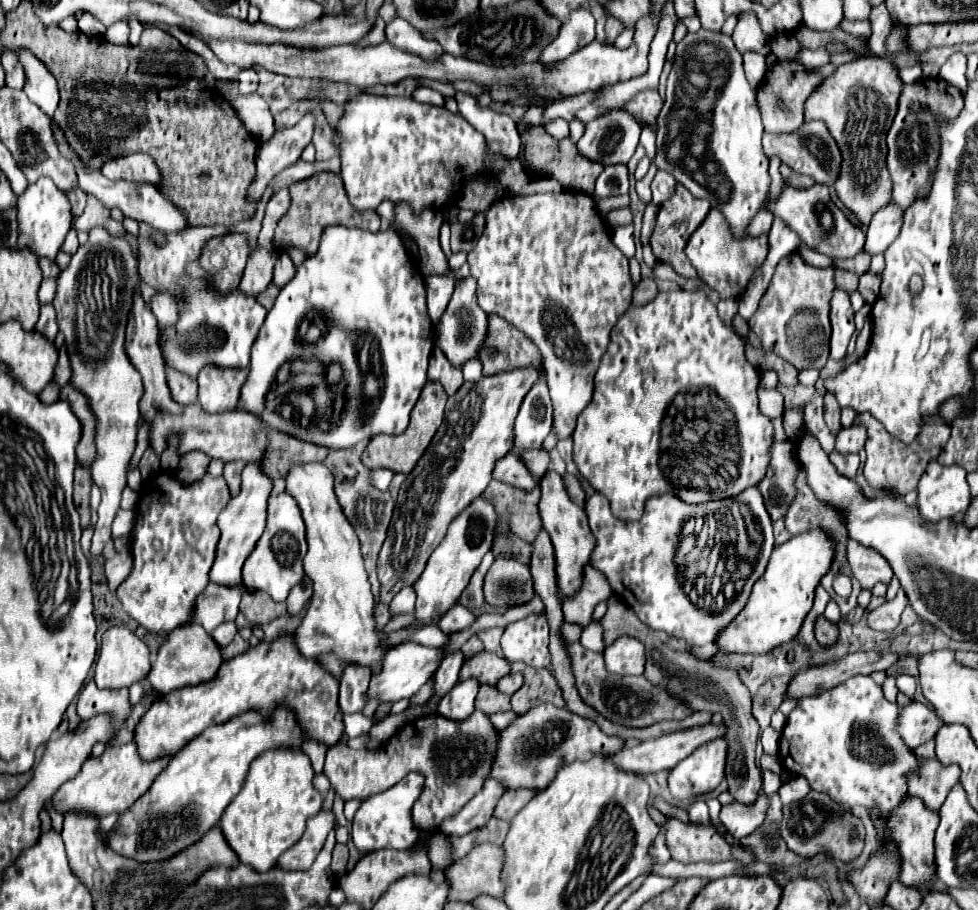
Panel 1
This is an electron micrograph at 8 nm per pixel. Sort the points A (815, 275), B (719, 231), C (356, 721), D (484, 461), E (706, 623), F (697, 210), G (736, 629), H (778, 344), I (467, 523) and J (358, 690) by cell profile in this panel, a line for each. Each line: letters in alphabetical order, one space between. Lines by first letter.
A H
B
C
D
E
F
G
I
J

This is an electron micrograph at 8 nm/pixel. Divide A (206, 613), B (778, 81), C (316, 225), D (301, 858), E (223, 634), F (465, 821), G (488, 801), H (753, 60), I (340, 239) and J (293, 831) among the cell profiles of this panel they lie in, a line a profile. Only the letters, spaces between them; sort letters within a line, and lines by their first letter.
A
B
C
D
E
F G
H
I
J

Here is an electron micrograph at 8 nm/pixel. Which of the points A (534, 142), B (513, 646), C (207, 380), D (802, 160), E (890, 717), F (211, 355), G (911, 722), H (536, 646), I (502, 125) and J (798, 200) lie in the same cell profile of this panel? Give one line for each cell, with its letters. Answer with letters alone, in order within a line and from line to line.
A
B H
C
D
E
F
G
I
J

